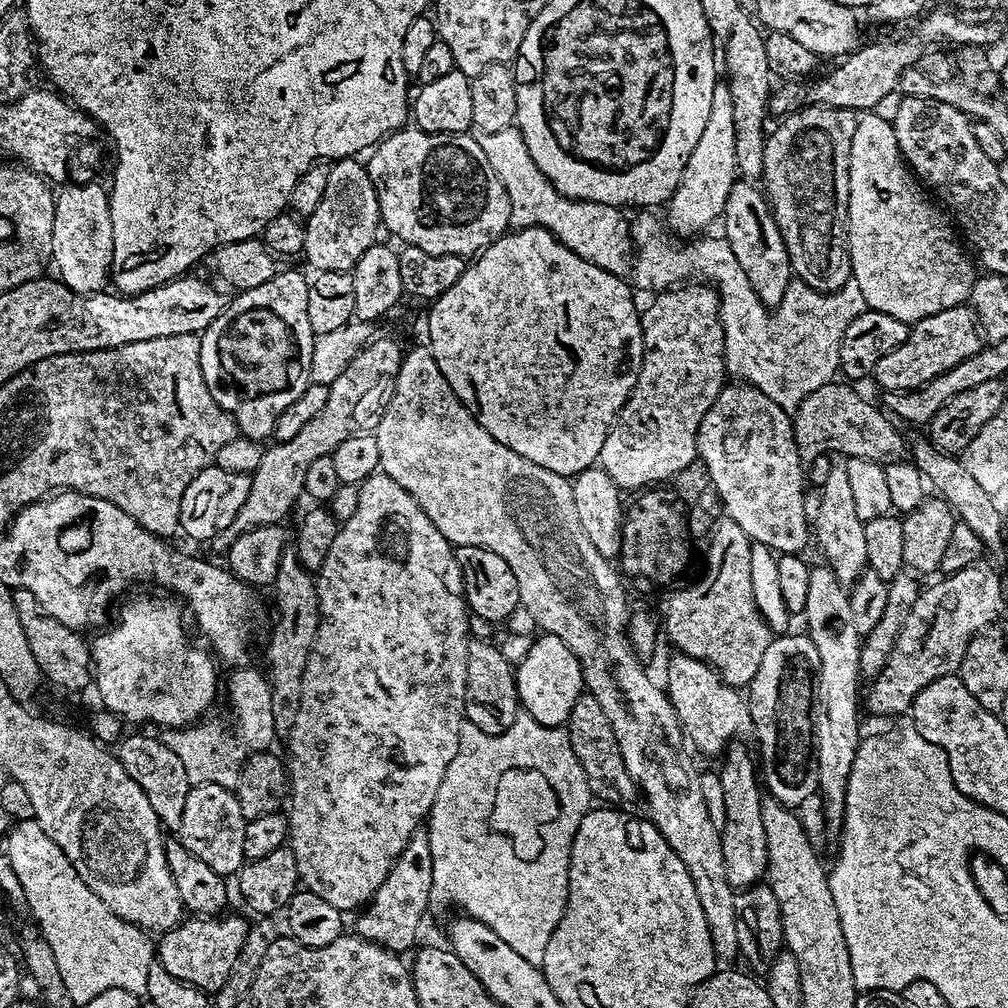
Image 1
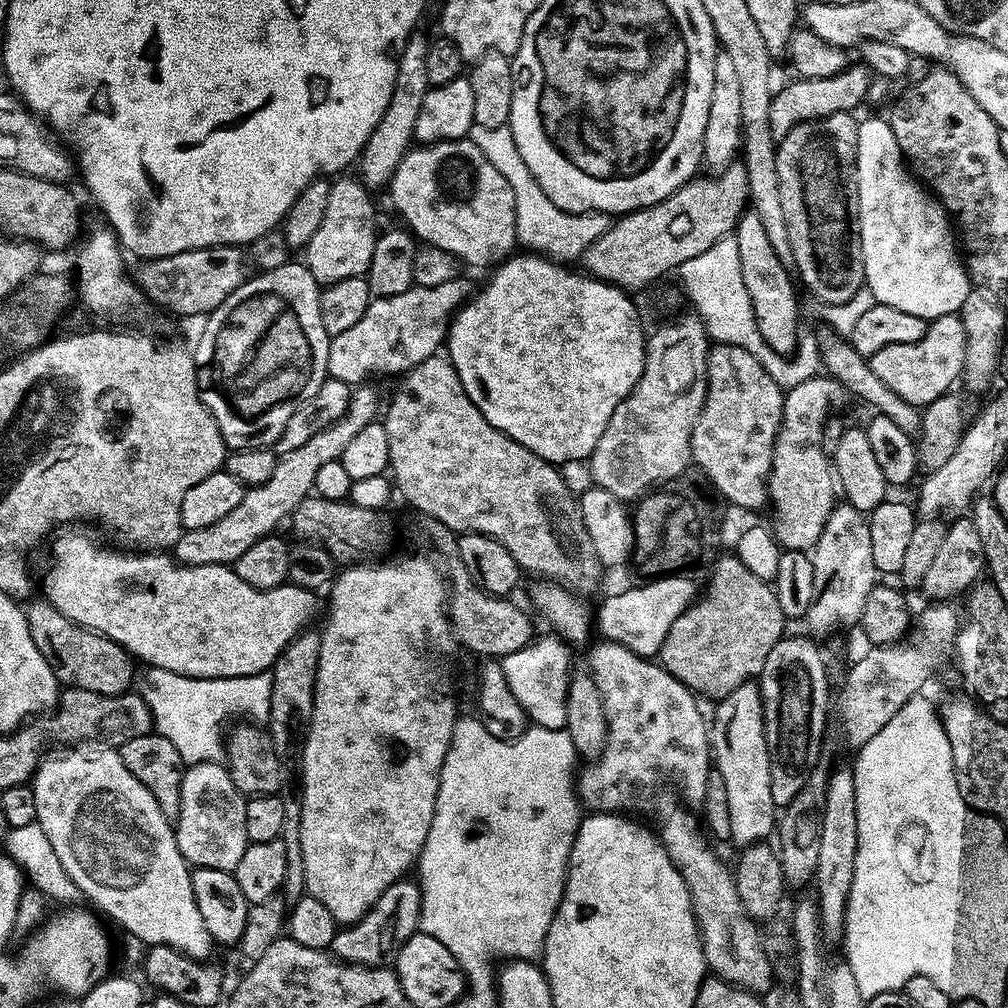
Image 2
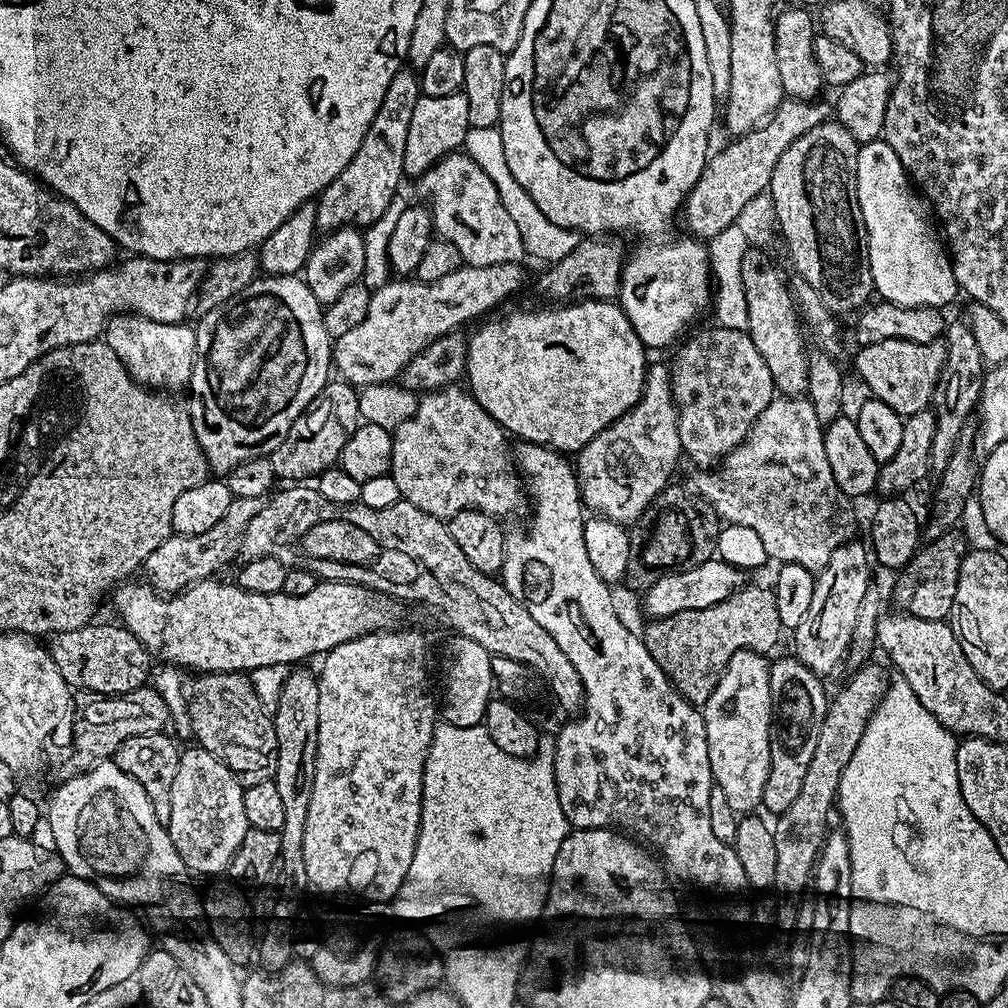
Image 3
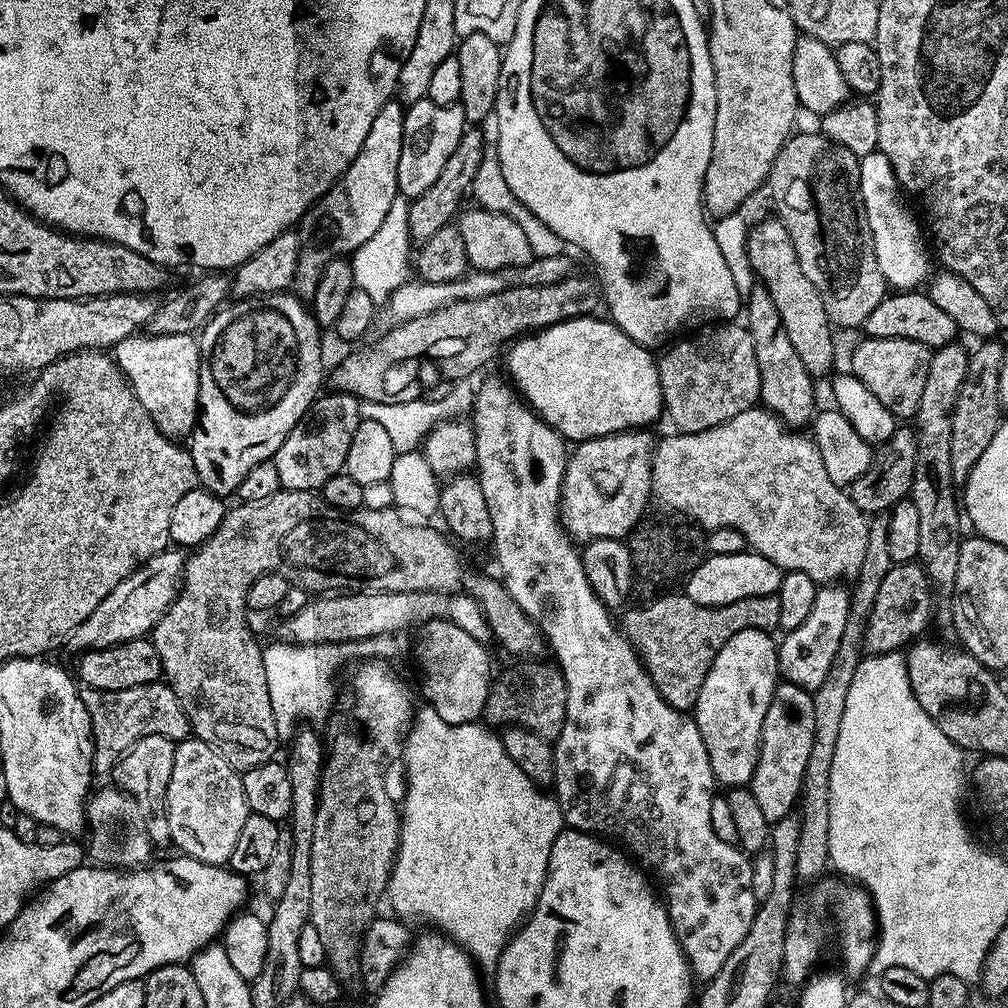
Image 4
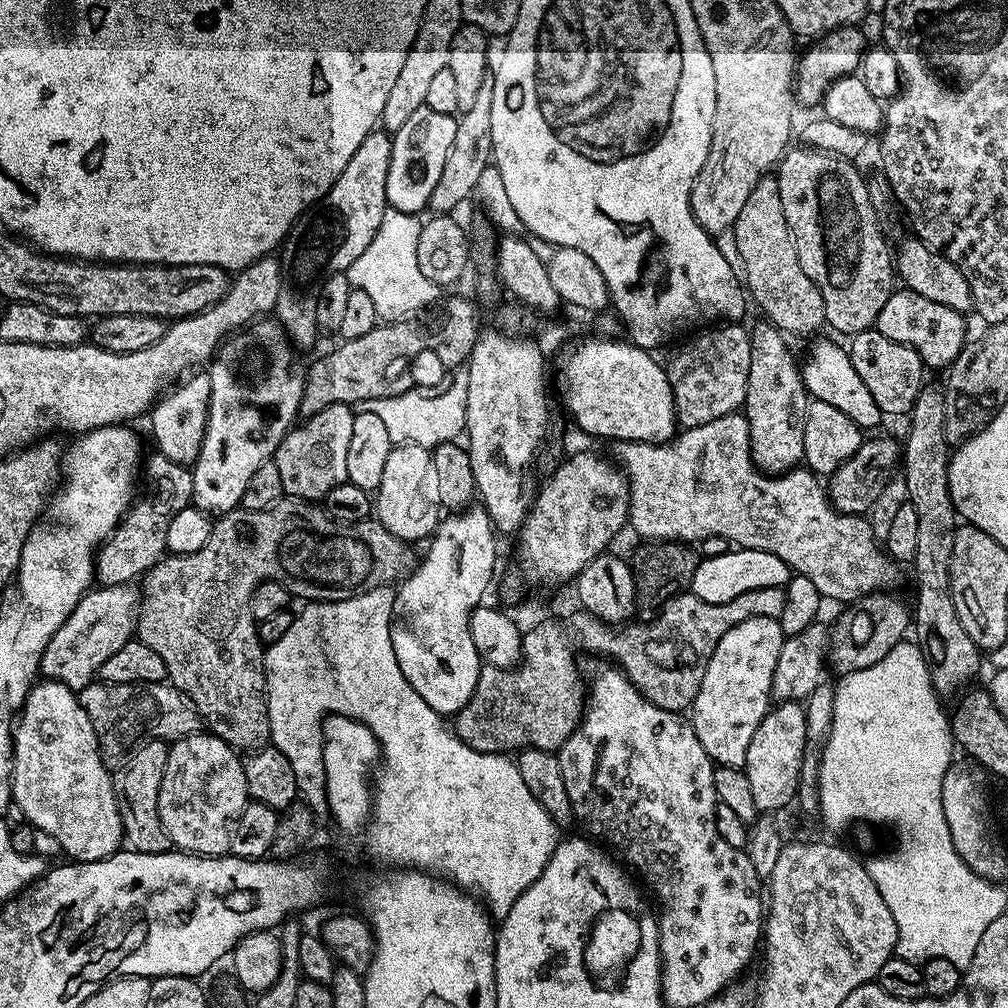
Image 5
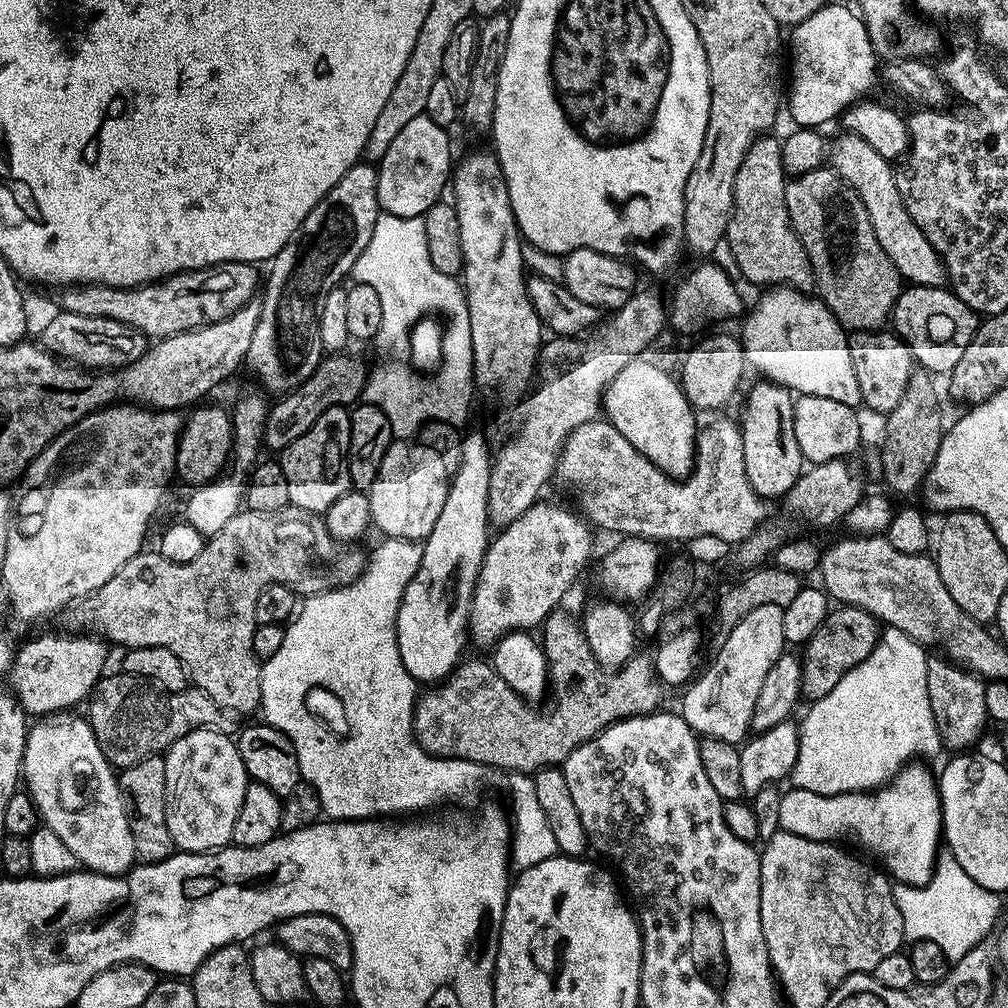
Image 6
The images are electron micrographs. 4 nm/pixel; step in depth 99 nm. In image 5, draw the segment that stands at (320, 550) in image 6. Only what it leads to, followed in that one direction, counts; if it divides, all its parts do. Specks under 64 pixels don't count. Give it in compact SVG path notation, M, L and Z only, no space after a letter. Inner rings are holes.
M284 498L272 508L257 512L233 508L213 523L210 538L202 550L181 556L165 555L144 573L135 635L166 662L172 687L192 699L213 736L222 738L237 750L262 748L270 740L268 679L264 676L258 621L250 614L250 594L254 594L262 582L277 580L286 585L293 597L305 596L303 599L308 602L345 600L403 581L414 564L408 548L411 547L386 530L377 519L341 522L316 502Z

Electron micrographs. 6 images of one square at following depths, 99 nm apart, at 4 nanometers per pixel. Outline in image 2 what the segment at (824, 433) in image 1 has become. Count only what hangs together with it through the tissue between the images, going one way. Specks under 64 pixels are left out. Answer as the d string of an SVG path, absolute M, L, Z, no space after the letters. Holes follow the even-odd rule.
M827 374L811 376L806 382L787 389L784 395L784 415L773 443L772 468L769 471L767 486L770 509L776 521L770 524L770 531L776 537L781 549L789 552L808 552L815 548L826 524L829 509L796 508L798 493L792 484L804 484L804 476L820 476L820 457L826 452L816 452L816 436L824 439L824 426L830 419L832 404L846 396L844 388Z

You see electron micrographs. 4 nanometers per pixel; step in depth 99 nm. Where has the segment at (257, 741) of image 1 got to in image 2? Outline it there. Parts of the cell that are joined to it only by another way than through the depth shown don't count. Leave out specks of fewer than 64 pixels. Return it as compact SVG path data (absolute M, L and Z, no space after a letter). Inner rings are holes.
M150 666L144 671L142 682L138 684L138 695L147 704L151 712L153 729L159 736L169 739L173 743L179 757L186 766L204 763L217 763L224 756L224 729L222 725L232 718L246 718L251 711L260 710L260 692L252 692L252 680L260 680L260 672L256 675L238 675L234 678L222 679L192 679L189 676L174 674L173 671L161 667Z

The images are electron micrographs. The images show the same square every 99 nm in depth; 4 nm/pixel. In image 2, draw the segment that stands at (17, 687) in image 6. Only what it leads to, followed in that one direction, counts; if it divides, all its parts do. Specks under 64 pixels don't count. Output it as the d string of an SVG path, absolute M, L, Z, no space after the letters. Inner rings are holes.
M356 386L352 388L352 396L348 399L348 409L338 422L334 422L326 430L314 434L310 442L298 446L298 450L285 452L277 459L274 466L274 474L262 482L262 486L254 486L245 491L242 502L226 514L226 518L218 518L214 526L202 526L190 528L184 531L178 538L174 549L174 555L182 564L226 564L235 565L236 559L250 550L254 542L258 542L264 536L271 536L277 531L280 523L287 521L295 512L298 505L309 499L314 489L314 478L318 475L318 466L326 462L339 460L342 450L354 439L354 434L362 430L362 426L373 423L377 419L376 407L380 400L376 392L369 386Z

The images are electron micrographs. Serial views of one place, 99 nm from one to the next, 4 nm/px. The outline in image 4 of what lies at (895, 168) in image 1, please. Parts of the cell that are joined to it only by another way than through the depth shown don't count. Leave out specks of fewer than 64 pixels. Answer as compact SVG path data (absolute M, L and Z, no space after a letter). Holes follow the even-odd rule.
M877 150L859 157L859 161L860 193L866 210L866 222L870 222L874 238L874 254L878 258L878 270L882 270L885 285L896 290L919 289L930 276L928 252L924 249L926 236L922 231L921 221L915 211L912 213L904 205L905 197L890 166L890 158L886 158L886 154Z

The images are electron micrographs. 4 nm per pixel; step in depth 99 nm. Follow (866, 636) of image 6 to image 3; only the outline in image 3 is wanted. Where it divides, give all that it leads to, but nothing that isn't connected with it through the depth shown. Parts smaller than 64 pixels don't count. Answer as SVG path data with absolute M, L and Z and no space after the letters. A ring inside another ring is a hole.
M953 530L925 543L920 551L914 554L911 562L899 569L896 589L892 596L899 611L927 620L943 620L951 613L956 602L958 574L966 551L964 540L958 533L959 531Z

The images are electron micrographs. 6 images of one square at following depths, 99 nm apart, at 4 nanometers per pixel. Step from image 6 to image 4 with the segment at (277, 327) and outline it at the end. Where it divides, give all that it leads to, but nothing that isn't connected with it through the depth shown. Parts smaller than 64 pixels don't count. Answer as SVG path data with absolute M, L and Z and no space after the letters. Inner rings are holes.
M393 98L374 114L374 122L370 126L370 131L366 134L366 142L362 142L362 150L354 154L354 162L346 166L346 170L326 190L326 194L320 197L300 219L298 225L298 270L294 270L294 282L292 288L295 295L301 300L311 301L313 294L316 293L318 278L322 278L322 270L332 260L347 257L355 252L358 246L370 242L370 238L382 226L382 221L390 211L390 202L398 198L398 161L402 155L402 134L404 133L404 114L406 108L399 99Z

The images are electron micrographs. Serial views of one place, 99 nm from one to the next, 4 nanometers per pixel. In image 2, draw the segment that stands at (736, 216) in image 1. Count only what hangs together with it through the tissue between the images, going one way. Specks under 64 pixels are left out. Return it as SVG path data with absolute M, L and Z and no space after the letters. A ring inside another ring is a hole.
M751 210L745 211L736 223L734 235L738 242L738 263L742 266L742 282L746 282L746 294L750 294L750 306L758 322L758 334L762 334L762 338L778 354L791 357L802 335L800 304L796 301L797 285L778 262L758 214Z

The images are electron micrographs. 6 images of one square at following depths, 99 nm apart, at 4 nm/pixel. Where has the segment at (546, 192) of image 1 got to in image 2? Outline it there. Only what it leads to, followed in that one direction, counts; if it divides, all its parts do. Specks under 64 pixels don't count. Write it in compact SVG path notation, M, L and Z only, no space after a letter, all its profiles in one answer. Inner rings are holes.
M472 124L467 139L474 142L482 154L486 155L490 164L494 166L502 178L510 183L514 193L515 234L517 243L531 253L547 256L548 259L568 264L583 257L586 249L595 242L608 228L609 217L605 213L571 213L564 212L554 206L547 198L545 191L538 186L538 182L530 174L522 156L517 152L514 144L513 132L507 125L487 129L486 126Z

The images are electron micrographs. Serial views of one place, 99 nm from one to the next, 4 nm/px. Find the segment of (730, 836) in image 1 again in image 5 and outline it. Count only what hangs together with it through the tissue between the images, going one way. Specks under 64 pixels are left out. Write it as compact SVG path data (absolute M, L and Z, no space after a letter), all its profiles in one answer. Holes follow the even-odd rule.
M755 616L726 630L722 642L714 646L702 686L690 709L690 723L698 734L698 742L702 742L702 750L717 765L743 769L750 738L754 738L758 722L762 722L770 707L774 666L778 666L778 654L782 654L785 639L777 617Z

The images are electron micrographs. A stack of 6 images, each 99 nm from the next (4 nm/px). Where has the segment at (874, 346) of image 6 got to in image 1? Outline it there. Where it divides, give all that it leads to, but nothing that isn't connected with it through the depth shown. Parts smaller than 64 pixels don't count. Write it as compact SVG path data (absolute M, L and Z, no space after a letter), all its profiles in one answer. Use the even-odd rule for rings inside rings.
M971 307L947 308L911 325L906 342L902 342L898 350L890 350L886 358L878 358L878 366L874 366L871 379L876 380L877 386L884 388L885 393L909 392L938 378L938 374L946 374L946 370L958 366L962 358L970 358L970 354L977 352L980 347L982 333Z

